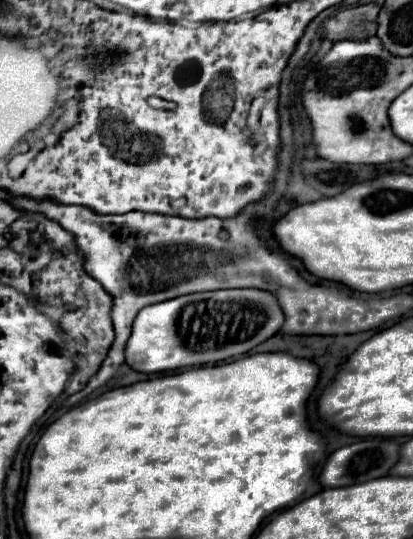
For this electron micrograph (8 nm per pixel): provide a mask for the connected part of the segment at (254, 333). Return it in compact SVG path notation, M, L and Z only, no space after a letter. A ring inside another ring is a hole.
M222 289L222 291L204 291L182 295L164 303L144 307L132 327L130 341L126 341L126 363L138 373L162 373L174 371L180 367L218 363L236 355L244 355L256 345L270 339L284 323L284 313L278 307L278 301L268 291L258 289Z

